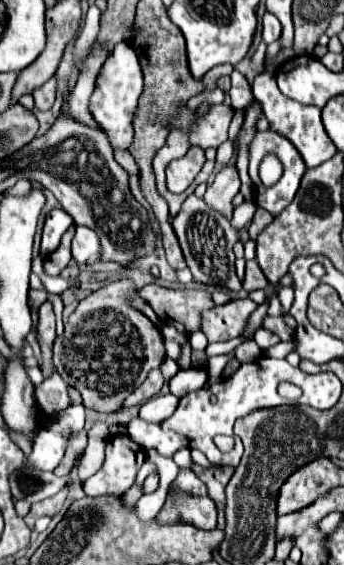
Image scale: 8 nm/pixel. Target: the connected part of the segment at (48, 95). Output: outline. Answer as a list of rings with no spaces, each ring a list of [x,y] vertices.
[[[51,78],[49,82],[45,82],[39,90],[33,92],[33,98],[35,98],[35,108],[45,112],[53,106],[55,102],[55,78]]]

